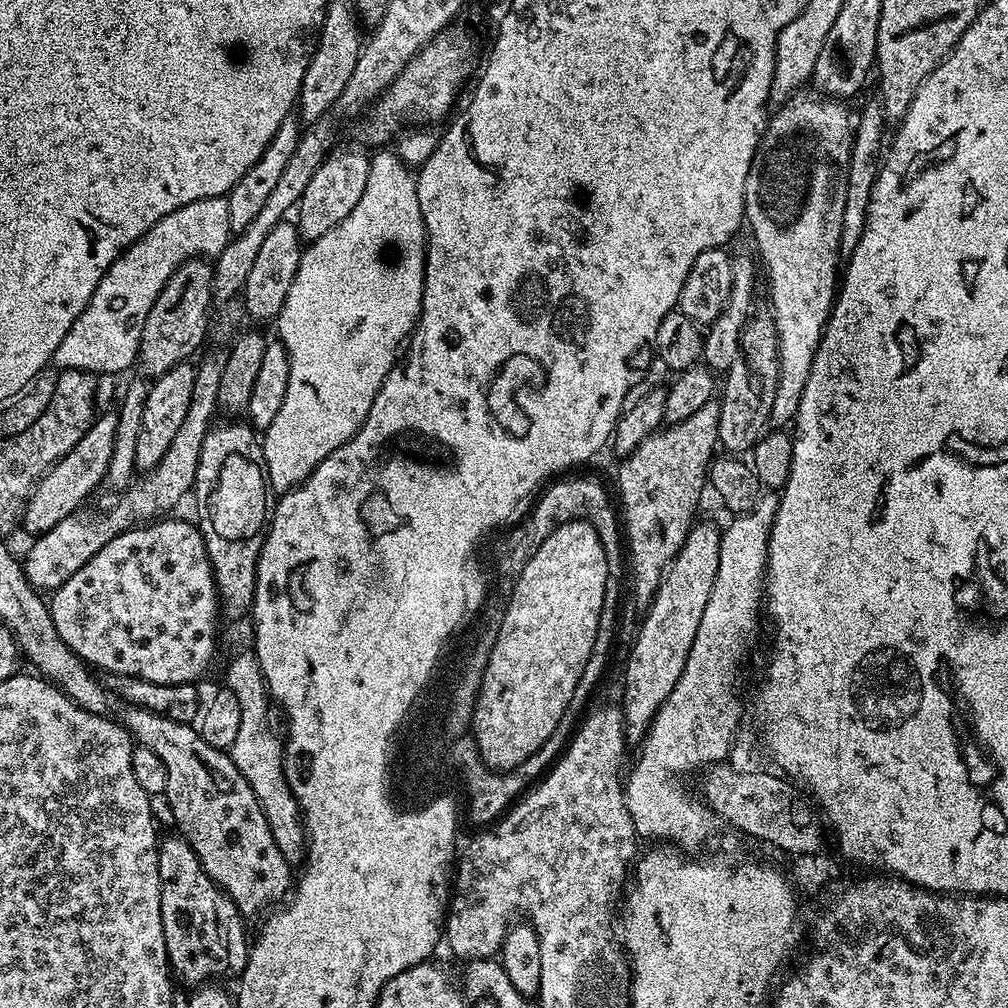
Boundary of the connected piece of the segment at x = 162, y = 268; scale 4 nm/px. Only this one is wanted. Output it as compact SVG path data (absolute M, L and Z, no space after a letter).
M222 196L190 202L154 222L145 236L139 236L108 267L84 313L76 319L66 338L62 338L58 350L54 350L51 363L60 370L77 368L93 374L116 374L112 372L124 372L131 364L133 367L134 349L140 343L139 333L146 314L150 314L150 306L154 306L170 274L187 260L217 258L233 236L228 201Z

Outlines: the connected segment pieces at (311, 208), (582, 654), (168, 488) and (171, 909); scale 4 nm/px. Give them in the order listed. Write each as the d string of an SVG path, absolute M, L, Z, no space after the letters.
M363 147L338 148L332 150L318 166L299 200L300 213L294 217L294 223L300 231L301 241L311 242L322 238L326 230L334 230L334 226L338 226L338 222L342 222L342 218L346 218L346 214L358 206L358 198L362 198L362 190L366 190L368 175L372 172L369 153L364 153Z
M587 519L568 521L564 525L553 530L548 538L533 553L529 562L521 572L513 593L509 596L509 604L505 610L505 617L502 620L501 629L498 630L497 640L493 644L492 652L489 654L488 665L485 666L483 684L480 685L479 694L484 700L480 700L476 712L476 732L480 749L484 748L484 756L492 760L492 764L520 764L524 762L524 756L536 748L536 744L543 744L554 733L559 724L565 723L567 712L570 712L572 695L575 684L582 677L583 668L590 658L591 651L595 648L596 635L598 634L599 619L602 618L603 600L606 594L606 584L609 578L606 550L600 541L599 534L592 523Z
M223 347L221 349L216 348L213 352L207 352L205 351L199 357L199 360L201 359L200 364L197 363L195 365L196 377L194 378L194 390L190 398L190 410L186 410L186 418L182 422L182 430L178 430L178 434L174 436L174 442L170 442L170 450L166 450L166 454L160 459L158 466L145 475L148 477L145 480L137 479L129 484L123 492L115 497L116 505L113 508L108 508L105 512L96 514L84 512L85 510L77 510L72 515L62 518L62 522L58 522L58 526L54 526L49 532L41 532L33 539L36 541L29 546L28 557L23 557L22 560L24 574L28 577L28 583L33 588L41 593L49 594L48 592L54 591L55 588L62 587L71 576L75 577L80 568L86 566L86 562L90 562L90 558L94 558L94 554L98 554L98 550L102 550L102 546L106 546L106 542L113 540L119 532L126 532L130 528L137 527L141 522L148 522L153 518L160 518L165 514L171 513L168 511L187 492L189 495L193 491L202 442L206 438L210 425L213 423L212 415L217 415L218 412L216 395L218 394L218 386L222 383L222 370L226 370L226 358L228 357L227 351Z
M179 834L159 841L160 905L162 934L166 938L168 966L177 981L203 986L223 972L239 974L248 964L250 936L244 933L245 917L240 915L224 889L211 880L198 862L191 846Z

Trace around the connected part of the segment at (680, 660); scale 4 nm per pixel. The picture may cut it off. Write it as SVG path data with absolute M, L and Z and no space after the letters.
M693 523L688 531L686 542L682 550L664 570L664 577L660 580L658 590L652 596L652 603L647 605L644 621L636 632L636 641L628 652L628 665L624 668L624 676L628 681L624 684L624 734L629 741L643 741L652 724L654 714L670 696L670 690L682 678L686 658L690 658L690 646L694 646L694 634L698 634L698 622L702 622L702 610L706 610L706 602L710 599L710 590L714 590L714 578L718 578L718 550L720 549L721 529L712 524Z

